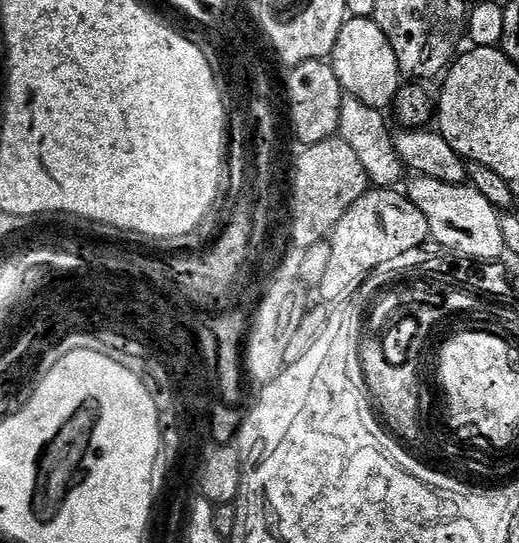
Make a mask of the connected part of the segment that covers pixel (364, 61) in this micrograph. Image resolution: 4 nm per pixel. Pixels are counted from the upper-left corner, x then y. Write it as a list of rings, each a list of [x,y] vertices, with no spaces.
[[[356,16],[344,22],[341,34],[337,34],[337,46],[333,46],[329,63],[346,95],[365,102],[365,106],[380,110],[390,109],[394,105],[395,96],[401,87],[397,54],[393,54],[389,38],[385,38],[381,26],[377,26],[373,18]]]

